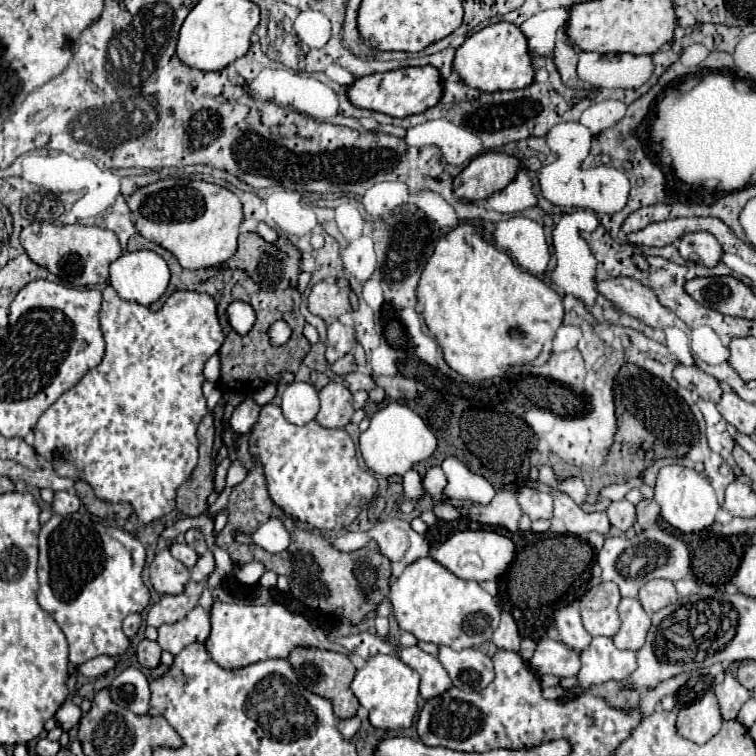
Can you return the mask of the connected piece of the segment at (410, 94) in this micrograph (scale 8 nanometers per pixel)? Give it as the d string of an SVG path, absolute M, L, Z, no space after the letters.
M433 65L425 67L405 67L387 73L373 73L367 77L359 77L353 87L347 91L351 103L361 109L373 109L391 117L409 117L423 113L425 109L435 107L443 97L443 81L439 71Z

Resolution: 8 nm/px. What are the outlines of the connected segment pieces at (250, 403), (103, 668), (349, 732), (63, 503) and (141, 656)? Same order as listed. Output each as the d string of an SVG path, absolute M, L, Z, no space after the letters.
M245 399L231 417L231 429L235 435L245 435L247 431L253 429L253 425L257 423L261 407L253 401L253 399Z
M101 655L101 657L95 657L87 663L83 663L79 667L79 673L83 673L85 677L99 677L99 675L105 675L109 669L115 667L115 661L113 657L107 657L107 655Z
M357 715L351 717L351 719L341 719L341 721L339 721L339 731L341 731L345 737L353 737L359 727L361 727L361 719L359 719Z
M59 491L55 493L55 501L53 501L53 511L59 513L59 515L69 515L69 513L75 513L79 511L81 507L81 501L75 493L69 493L69 491Z
M143 639L137 647L137 659L145 669L155 669L159 665L159 657L161 657L161 647L155 641L147 641Z

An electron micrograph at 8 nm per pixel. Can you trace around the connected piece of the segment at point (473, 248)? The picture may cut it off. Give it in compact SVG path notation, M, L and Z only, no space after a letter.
M461 223L439 237L433 255L421 273L417 285L417 301L423 307L421 315L431 335L435 335L443 349L445 363L459 375L467 377L468 382L474 383L506 376L515 377L513 367L534 365L529 361L537 359L541 351L551 349L555 331L563 321L561 297L539 277L515 267L511 257L491 245L483 237L483 229L471 223Z

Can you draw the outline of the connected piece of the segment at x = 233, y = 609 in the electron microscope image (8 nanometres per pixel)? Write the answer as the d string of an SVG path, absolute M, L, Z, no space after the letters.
M215 601L211 607L211 633L205 641L205 649L213 661L225 669L239 669L257 661L287 657L291 649L299 645L309 647L327 647L313 635L313 627L303 615L291 613L279 603L271 605L239 605Z

